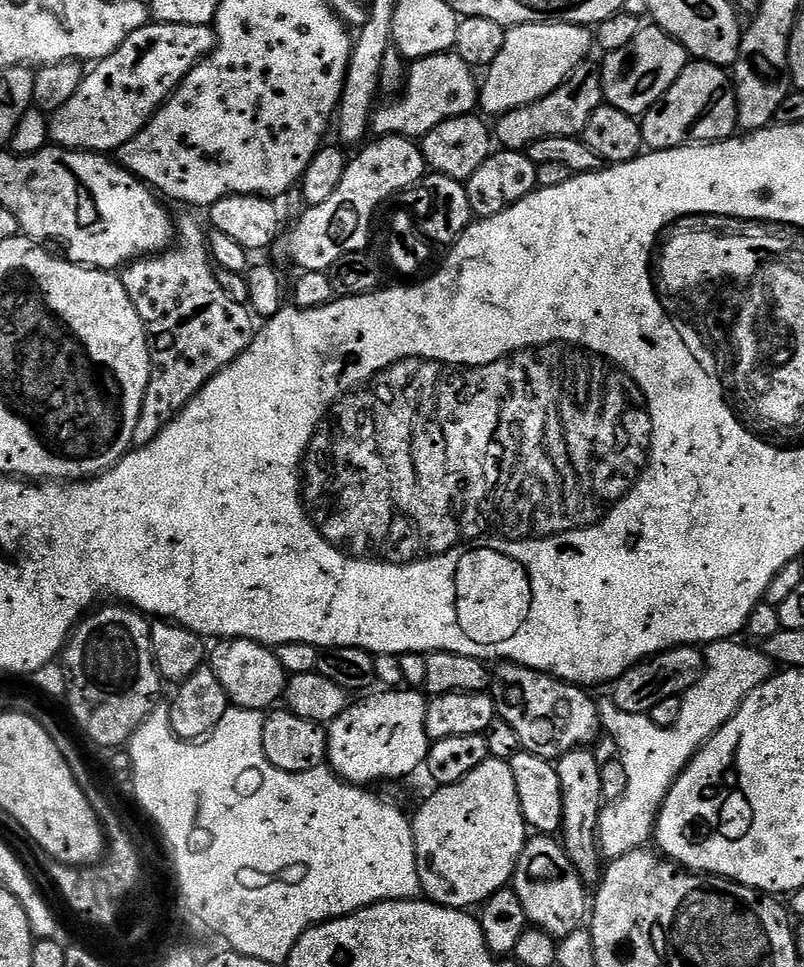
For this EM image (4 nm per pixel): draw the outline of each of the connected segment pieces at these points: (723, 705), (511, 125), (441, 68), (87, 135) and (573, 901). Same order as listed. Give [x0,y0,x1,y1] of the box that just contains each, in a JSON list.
[[598,639,774,861],[494,62,605,152],[371,51,478,138],[48,22,216,153],[510,834,590,941]]

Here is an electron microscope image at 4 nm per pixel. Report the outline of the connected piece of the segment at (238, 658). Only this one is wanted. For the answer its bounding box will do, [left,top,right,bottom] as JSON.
[210,640,289,712]

